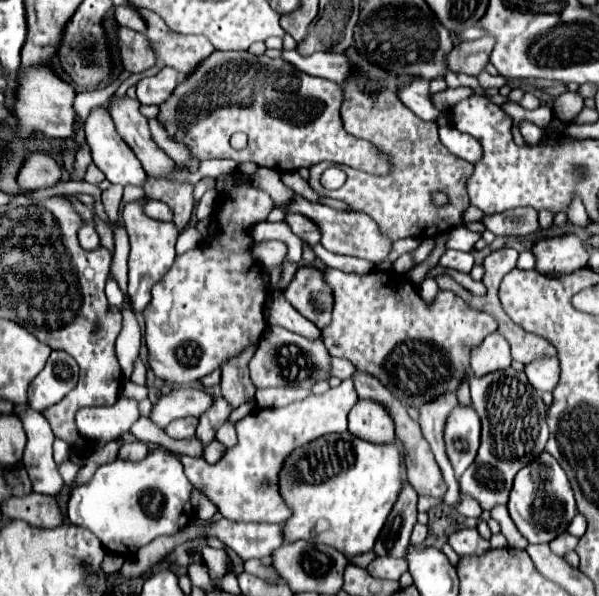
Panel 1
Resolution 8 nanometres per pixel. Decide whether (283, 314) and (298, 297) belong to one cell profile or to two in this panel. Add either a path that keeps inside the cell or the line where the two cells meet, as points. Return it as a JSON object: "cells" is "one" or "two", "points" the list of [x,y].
{"cells":"two","points":[[281,291],[285,301],[288,301],[290,306],[293,306],[303,317],[312,321],[321,330]]}

